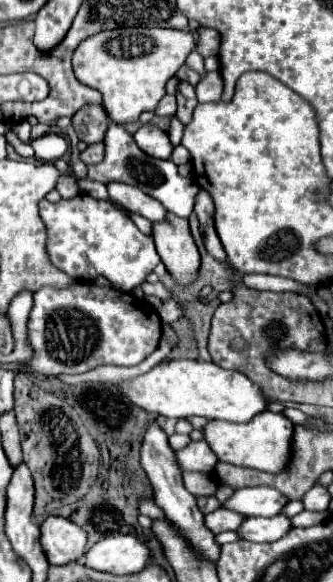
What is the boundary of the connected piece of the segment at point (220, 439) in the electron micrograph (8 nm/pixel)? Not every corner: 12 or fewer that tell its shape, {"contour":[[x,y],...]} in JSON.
{"contour":[[262,411],[244,425],[210,421],[218,461],[280,473],[294,423]]}

